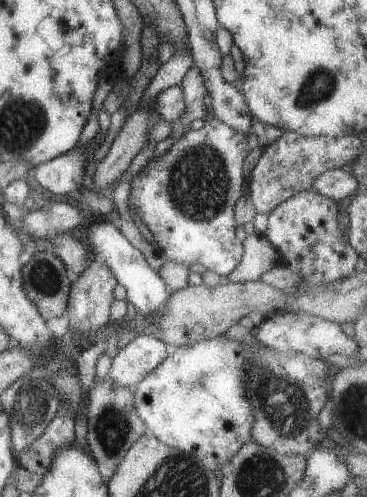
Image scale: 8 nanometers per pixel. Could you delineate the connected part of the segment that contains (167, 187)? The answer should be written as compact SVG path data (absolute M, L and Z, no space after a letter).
M208 117L202 129L180 135L164 155L156 156L131 181L128 207L153 233L164 259L184 265L202 265L227 277L238 267L244 253L243 241L236 235L235 205L244 185L243 163L251 152L253 141L216 117Z

